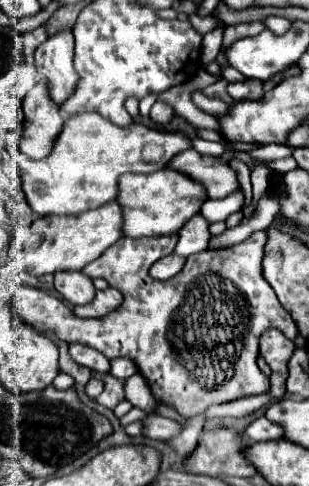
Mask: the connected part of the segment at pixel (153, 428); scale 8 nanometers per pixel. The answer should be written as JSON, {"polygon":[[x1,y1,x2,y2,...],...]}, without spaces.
{"polygon":[[147,415,143,435,151,437,151,439,173,439,181,433,181,429,183,429,183,425,175,419,167,419,161,415]]}

